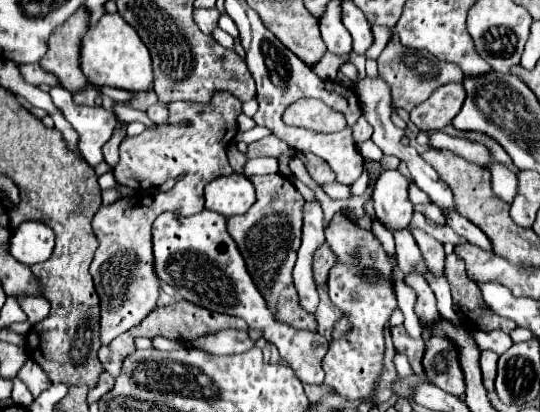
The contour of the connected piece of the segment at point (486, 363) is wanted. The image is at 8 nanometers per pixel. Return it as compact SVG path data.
M481 351L481 371L483 371L483 385L487 391L493 391L493 381L497 373L497 359L493 351Z

